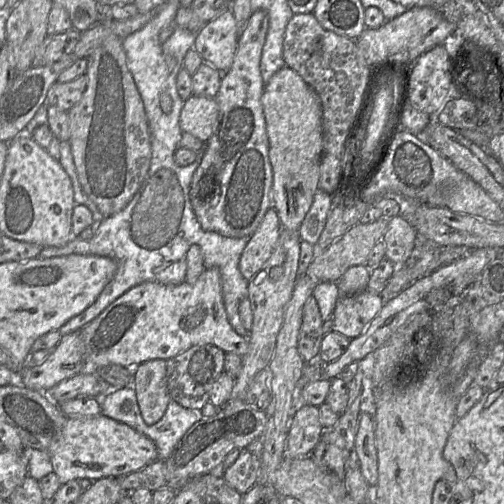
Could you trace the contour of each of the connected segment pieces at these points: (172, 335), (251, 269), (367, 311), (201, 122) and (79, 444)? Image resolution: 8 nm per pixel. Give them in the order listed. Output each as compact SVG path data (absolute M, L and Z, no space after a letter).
M218 268L205 269L194 284L141 283L111 303L81 330L85 367L81 373L118 364L134 369L154 360L169 360L196 345L214 345L225 353L243 357L249 348L247 337L239 335L228 321Z
M269 208L240 257L239 270L246 280L250 281L270 258L281 230L282 226L276 210Z
M367 289L355 295L341 295L333 310L332 331L350 339L358 337L378 315L384 304L380 294Z
M192 95L185 100L180 113L180 127L206 143L213 134L218 117L215 98Z
M102 414L85 418L67 418L50 455L53 472L60 484L70 480L120 477L141 470L157 460L154 442L127 424Z

